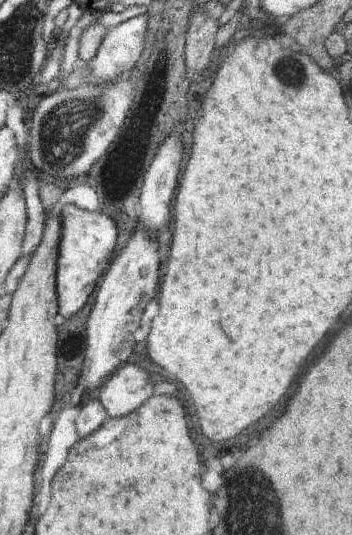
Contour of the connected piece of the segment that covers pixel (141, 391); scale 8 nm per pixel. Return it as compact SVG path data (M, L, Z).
M135 364L121 365L101 386L99 402L110 418L135 412L154 395L150 372Z

